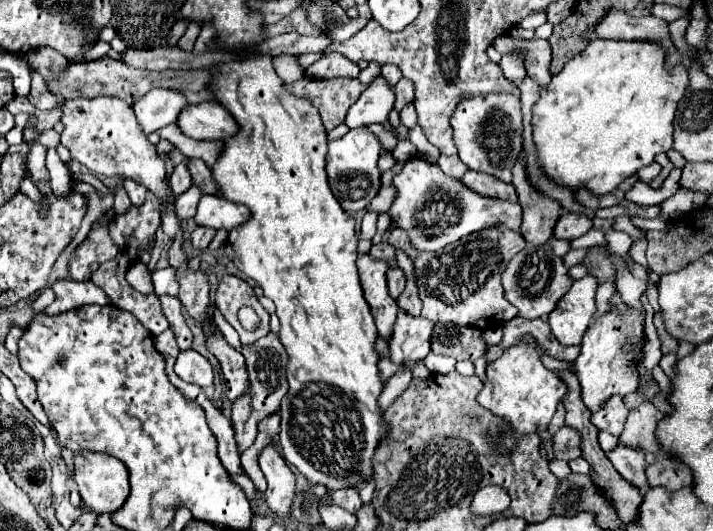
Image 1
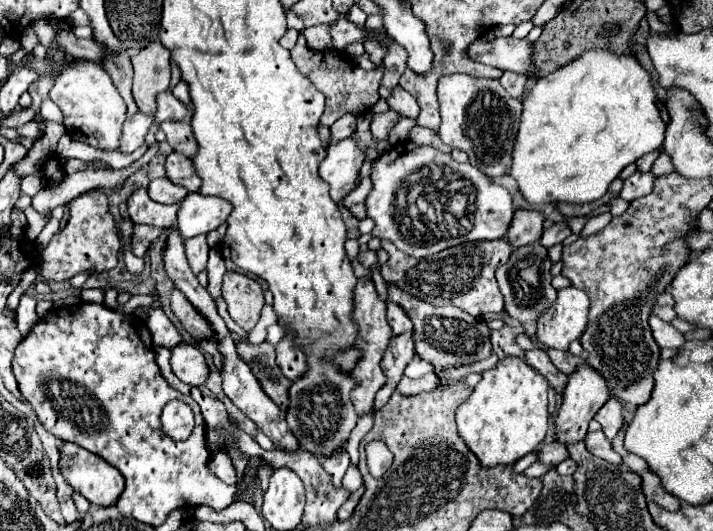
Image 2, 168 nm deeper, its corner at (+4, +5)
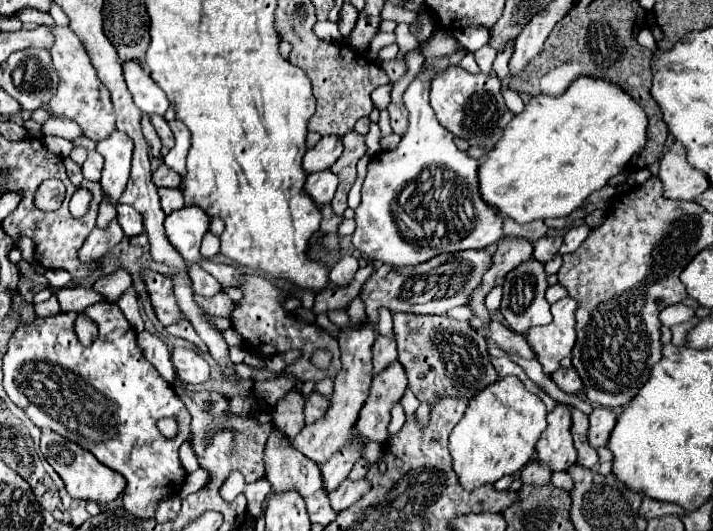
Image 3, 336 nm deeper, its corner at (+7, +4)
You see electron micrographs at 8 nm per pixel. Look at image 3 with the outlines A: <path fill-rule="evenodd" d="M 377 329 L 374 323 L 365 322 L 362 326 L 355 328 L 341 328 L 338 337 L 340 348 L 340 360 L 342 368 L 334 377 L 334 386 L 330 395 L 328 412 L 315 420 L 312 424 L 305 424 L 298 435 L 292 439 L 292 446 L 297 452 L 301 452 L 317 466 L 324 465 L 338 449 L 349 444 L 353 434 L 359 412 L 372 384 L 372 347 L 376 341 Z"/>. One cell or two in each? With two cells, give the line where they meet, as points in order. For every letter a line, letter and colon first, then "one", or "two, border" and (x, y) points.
A: one

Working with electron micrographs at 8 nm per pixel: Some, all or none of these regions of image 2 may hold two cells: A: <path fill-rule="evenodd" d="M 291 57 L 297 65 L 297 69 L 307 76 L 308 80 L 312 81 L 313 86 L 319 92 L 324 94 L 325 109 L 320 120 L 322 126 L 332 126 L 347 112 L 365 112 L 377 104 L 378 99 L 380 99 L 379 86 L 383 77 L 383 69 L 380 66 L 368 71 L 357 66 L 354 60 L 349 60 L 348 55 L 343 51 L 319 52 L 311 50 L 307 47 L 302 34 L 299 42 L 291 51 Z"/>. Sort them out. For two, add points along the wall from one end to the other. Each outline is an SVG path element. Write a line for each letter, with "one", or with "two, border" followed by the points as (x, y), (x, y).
A: one

